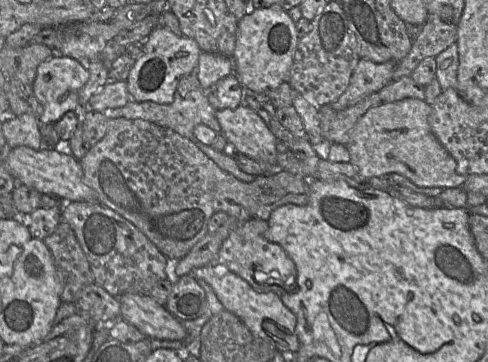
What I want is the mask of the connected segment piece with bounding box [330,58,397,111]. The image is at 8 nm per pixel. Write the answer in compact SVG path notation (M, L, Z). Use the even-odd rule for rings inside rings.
M361 58L345 92L330 105L336 111L346 109L363 98L378 92L393 80L395 61L375 63Z

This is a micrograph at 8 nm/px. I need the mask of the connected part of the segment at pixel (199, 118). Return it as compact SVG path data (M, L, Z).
M198 88L190 91L187 96L175 92L174 101L171 104L159 104L153 101L136 102L130 101L123 107L107 109L103 113L111 120L115 118L142 119L153 122L170 130L179 133L183 137L197 141L194 138L194 130L200 124L205 124L220 133L220 125L216 118L217 110L208 100L206 89Z

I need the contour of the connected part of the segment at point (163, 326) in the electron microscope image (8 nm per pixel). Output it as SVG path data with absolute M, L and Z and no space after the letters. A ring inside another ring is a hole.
M124 294L119 297L120 319L134 325L149 339L183 341L187 330L181 320L149 295Z

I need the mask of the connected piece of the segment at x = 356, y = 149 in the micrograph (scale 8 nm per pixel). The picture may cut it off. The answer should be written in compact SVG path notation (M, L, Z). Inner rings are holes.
M407 98L370 108L351 131L347 149L350 163L363 177L398 173L419 187L462 187L467 176L457 172L457 163L441 145L429 125L431 105Z

